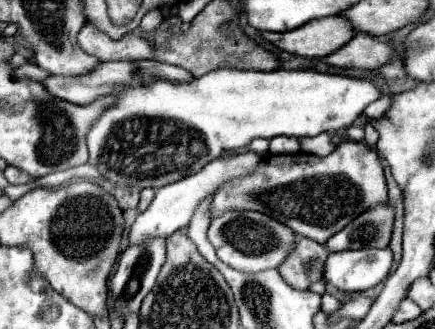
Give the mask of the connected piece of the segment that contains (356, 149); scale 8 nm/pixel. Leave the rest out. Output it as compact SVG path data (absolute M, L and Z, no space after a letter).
M342 141L336 151L326 157L292 153L262 159L250 175L230 179L216 189L212 217L226 209L252 209L284 223L296 235L326 245L326 241L342 231L354 217L386 199L386 179L378 153L362 141Z

